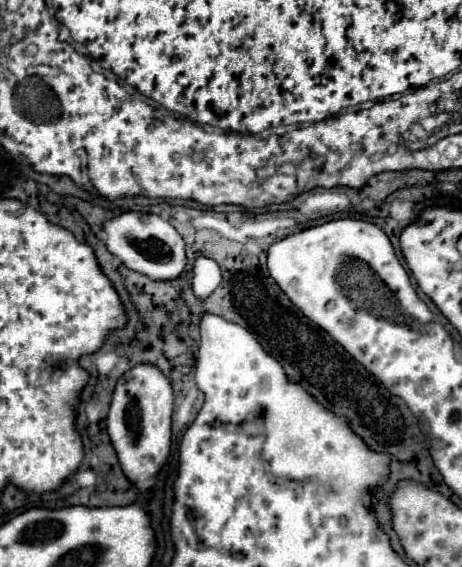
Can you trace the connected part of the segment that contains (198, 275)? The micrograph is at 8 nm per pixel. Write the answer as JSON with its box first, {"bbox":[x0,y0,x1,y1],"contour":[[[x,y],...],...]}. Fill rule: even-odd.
{"bbox":[193,252,221,302],"contour":[[[197,252],[193,264],[193,294],[203,302],[211,296],[211,292],[221,284],[221,268],[213,258],[207,258],[203,252]]]}

